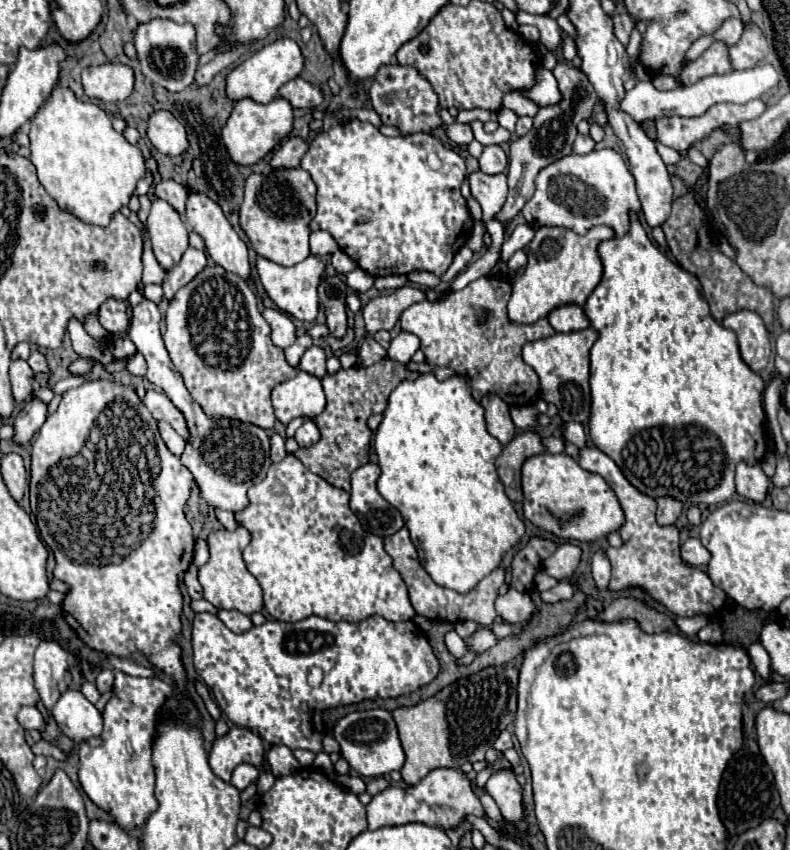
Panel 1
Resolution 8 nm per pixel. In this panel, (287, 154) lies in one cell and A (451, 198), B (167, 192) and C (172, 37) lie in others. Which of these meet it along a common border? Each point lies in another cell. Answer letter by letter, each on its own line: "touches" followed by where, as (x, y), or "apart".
A: touches (304, 153)
B: apart
C: apart

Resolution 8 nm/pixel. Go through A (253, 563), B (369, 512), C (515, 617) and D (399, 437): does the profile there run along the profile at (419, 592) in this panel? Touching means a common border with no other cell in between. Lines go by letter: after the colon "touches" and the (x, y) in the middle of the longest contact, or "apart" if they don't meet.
A: touches (400, 576)
B: touches (394, 532)
C: touches (496, 608)
D: touches (430, 576)

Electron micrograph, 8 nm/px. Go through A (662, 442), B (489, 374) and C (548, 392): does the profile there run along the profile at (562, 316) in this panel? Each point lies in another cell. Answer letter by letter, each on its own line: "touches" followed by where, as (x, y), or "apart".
A: touches (586, 316)
B: touches (551, 325)
C: touches (574, 331)

